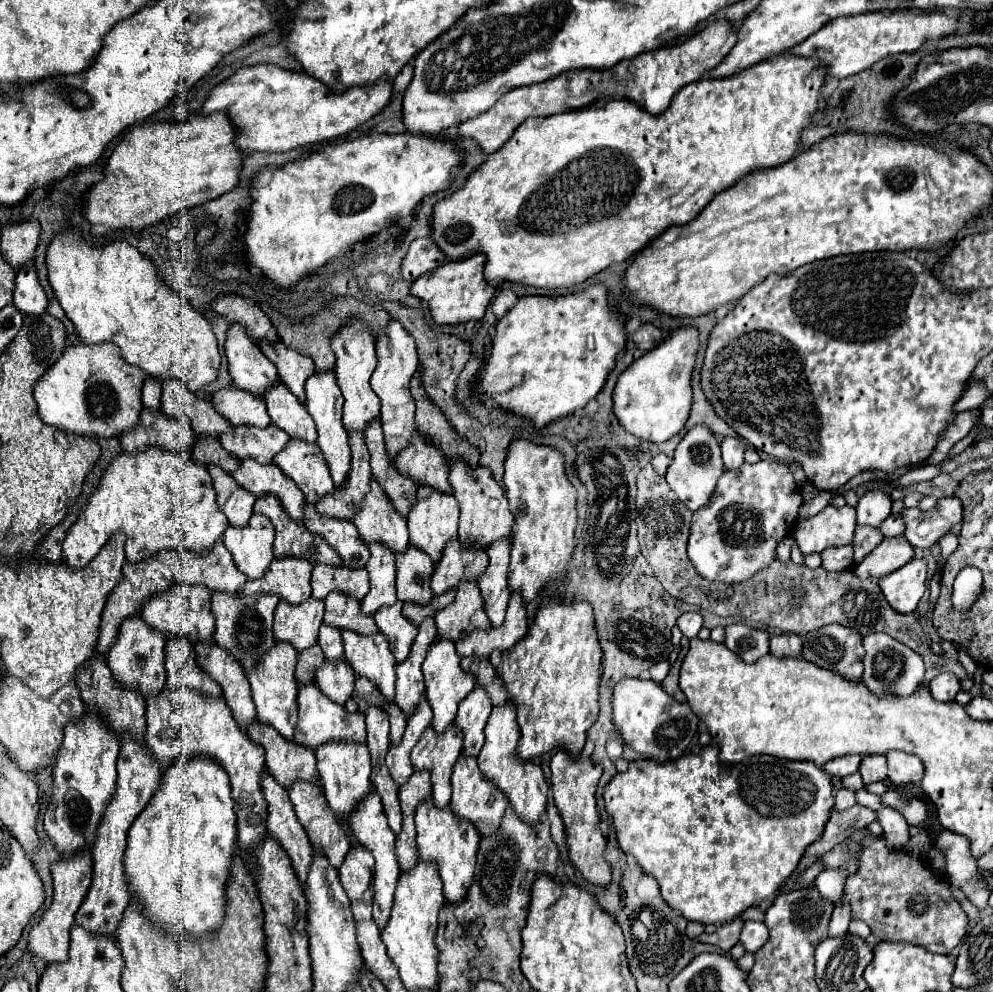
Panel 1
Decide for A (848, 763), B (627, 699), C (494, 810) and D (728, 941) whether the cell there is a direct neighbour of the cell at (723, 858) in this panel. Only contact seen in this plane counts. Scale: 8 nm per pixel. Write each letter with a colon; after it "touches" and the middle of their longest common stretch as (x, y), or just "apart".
A: touches (826, 772)
B: touches (666, 761)
C: apart
D: touches (730, 921)

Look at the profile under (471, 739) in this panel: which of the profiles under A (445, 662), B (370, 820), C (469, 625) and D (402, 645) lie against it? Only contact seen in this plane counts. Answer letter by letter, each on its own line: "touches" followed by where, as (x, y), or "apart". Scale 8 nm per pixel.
A: touches (461, 702)
B: apart
C: apart
D: apart

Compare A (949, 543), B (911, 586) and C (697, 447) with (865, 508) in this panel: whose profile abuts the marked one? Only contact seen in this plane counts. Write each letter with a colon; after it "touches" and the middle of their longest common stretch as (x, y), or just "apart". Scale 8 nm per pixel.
A: apart
B: apart
C: apart

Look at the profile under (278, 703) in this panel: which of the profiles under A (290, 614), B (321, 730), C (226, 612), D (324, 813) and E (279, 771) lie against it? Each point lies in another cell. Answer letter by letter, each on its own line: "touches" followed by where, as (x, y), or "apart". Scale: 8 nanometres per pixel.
A: touches (290, 644)
B: touches (297, 712)
C: touches (260, 659)
D: apart
E: touches (276, 730)

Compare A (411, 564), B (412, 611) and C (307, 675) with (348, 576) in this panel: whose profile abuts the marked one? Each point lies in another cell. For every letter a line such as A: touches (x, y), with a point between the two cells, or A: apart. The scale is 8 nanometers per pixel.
A: apart
B: apart
C: apart

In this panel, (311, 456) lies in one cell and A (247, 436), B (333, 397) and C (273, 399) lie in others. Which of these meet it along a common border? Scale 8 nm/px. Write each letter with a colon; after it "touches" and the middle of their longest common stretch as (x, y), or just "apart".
A: touches (279, 452)
B: touches (326, 464)
C: touches (303, 440)

